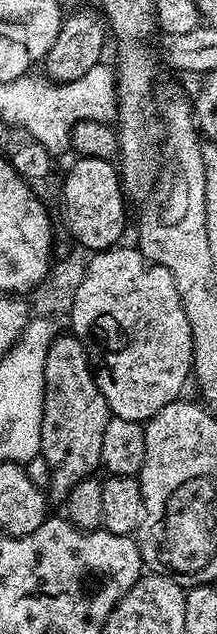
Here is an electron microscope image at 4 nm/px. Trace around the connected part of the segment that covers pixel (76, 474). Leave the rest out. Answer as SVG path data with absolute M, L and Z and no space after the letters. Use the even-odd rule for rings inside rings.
M73 332L59 333L57 338L52 340L52 344L48 348L48 356L44 364L44 380L46 381L46 395L44 396L44 404L42 405L42 449L40 456L48 464L50 469L50 485L48 487L48 494L51 499L59 498L65 500L69 496L72 488L81 481L82 478L91 477L95 473L94 469L99 469L102 461L102 445L104 444L104 428L108 428L108 420L111 418L110 409L104 400L104 396L98 387L98 380L95 371L92 369L92 358L86 355L87 347L84 345L81 338L77 338Z

